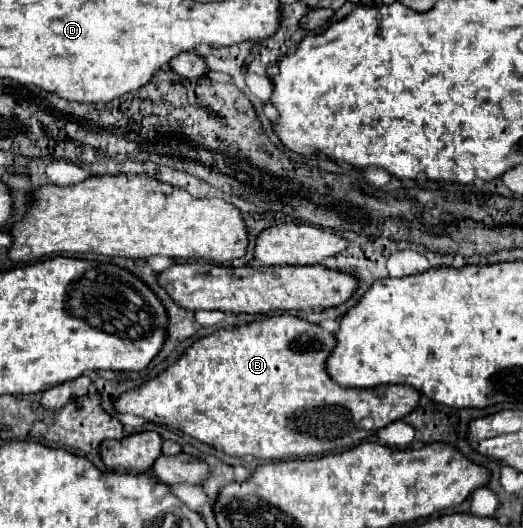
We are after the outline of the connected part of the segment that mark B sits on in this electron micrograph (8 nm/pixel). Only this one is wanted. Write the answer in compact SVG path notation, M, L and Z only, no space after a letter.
M278 314L262 322L222 328L196 340L166 372L136 390L124 392L116 402L122 414L136 414L156 424L178 428L196 440L230 456L254 456L258 460L286 460L322 456L348 450L388 424L408 416L420 404L412 386L344 388L326 372L326 360L336 348L336 336L318 324L292 314Z

